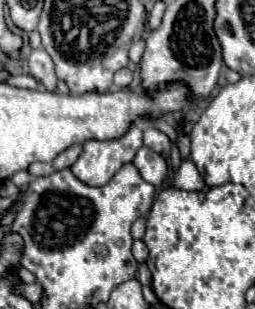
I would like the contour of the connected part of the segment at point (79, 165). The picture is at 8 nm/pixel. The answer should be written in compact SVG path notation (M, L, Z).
M139 125L113 141L87 141L83 153L71 165L73 175L91 187L103 187L125 163L131 163L137 149L143 145L143 133Z

